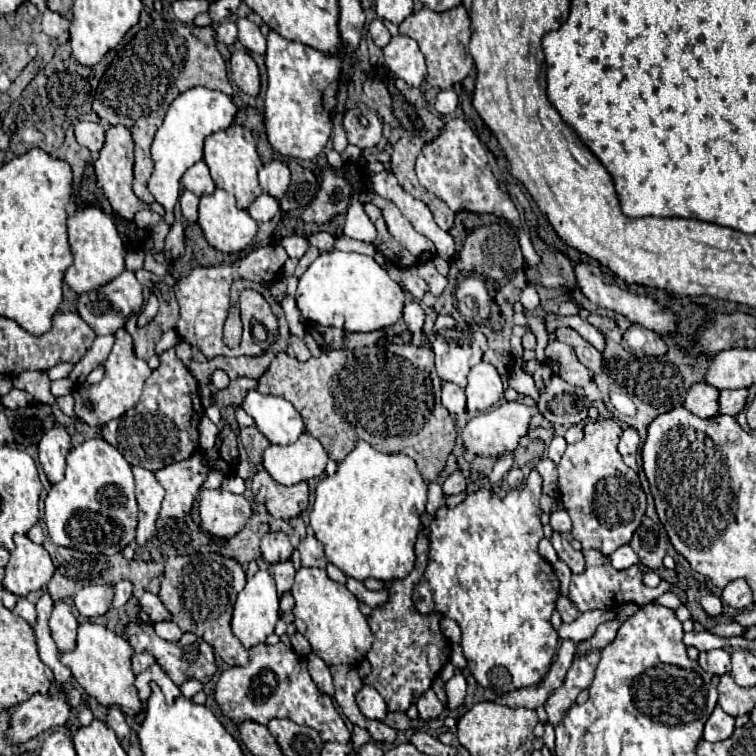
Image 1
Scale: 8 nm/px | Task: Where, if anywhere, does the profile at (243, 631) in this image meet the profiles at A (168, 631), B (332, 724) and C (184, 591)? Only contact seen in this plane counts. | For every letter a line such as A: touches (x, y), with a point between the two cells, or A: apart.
A: apart
B: touches (256, 645)
C: touches (230, 620)

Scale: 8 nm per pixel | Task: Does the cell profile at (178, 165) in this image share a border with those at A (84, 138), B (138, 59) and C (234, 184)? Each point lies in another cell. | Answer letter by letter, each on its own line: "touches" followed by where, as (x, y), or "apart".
A: apart
B: touches (162, 123)
C: touches (210, 135)

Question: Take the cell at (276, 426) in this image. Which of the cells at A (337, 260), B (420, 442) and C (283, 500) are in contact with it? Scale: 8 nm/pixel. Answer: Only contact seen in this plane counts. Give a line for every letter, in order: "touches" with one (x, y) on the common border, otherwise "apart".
A: apart
B: touches (287, 401)
C: apart

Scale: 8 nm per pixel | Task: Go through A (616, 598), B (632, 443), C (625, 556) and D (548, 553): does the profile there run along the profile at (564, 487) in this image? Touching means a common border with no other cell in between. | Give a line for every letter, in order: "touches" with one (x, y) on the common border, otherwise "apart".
A: touches (596, 549)
B: touches (618, 443)
C: touches (617, 548)
D: apart

